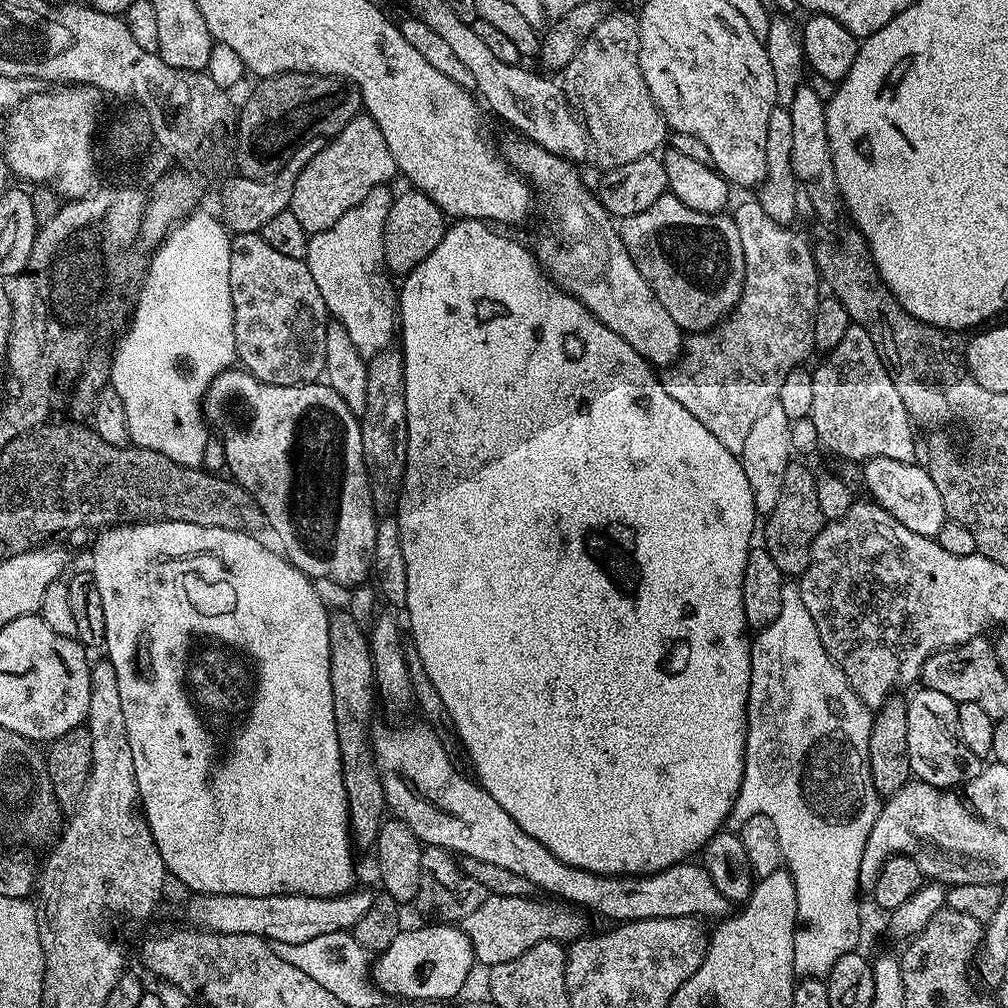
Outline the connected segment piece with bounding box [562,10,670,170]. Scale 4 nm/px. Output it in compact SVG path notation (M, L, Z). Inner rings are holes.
M609 11L604 20L593 30L591 36L580 45L578 54L562 69L562 87L574 105L575 111L582 117L587 128L591 151L596 152L596 160L601 169L607 170L623 166L634 159L642 158L657 151L660 143L667 141L670 129L660 113L660 107L654 102L642 78L640 69L640 21L628 12Z

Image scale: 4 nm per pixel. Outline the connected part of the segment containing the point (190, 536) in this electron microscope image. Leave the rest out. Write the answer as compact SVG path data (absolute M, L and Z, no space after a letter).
M158 520L155 522L120 522L108 526L99 533L100 536L91 545L92 565L90 571L94 582L98 582L98 594L102 598L102 611L106 613L106 638L104 648L106 659L114 666L114 674L118 678L118 695L122 701L122 714L126 714L126 738L130 738L130 754L134 754L134 778L138 782L140 806L144 809L144 817L150 826L150 834L158 846L158 854L162 854L168 876L178 878L185 889L192 894L250 894L251 896L269 896L279 892L301 892L307 896L337 896L353 887L352 879L356 876L356 868L352 865L352 834L348 831L348 803L346 802L346 786L342 786L342 762L338 750L338 734L334 726L334 690L330 690L330 626L328 618L330 608L324 605L315 583L305 574L299 572L279 551L271 552L262 541L250 532L226 530L214 526L198 526L190 522L174 522Z

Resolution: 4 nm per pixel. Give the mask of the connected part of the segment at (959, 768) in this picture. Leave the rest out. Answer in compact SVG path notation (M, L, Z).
M917 687L906 703L906 750L910 750L912 776L939 790L956 790L969 784L984 769L985 761L962 742L958 734L958 704L950 694Z

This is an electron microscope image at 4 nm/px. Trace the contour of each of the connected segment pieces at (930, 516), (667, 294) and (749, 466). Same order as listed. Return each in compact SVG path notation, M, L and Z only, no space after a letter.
M872 459L865 461L864 482L872 494L871 499L886 509L896 521L924 537L935 537L942 528L947 516L942 503L942 496L934 480L930 478L925 467L917 463L895 462L893 459Z
M665 194L646 210L621 219L618 231L634 266L685 333L709 332L734 310L744 289L744 255L731 215L690 210L686 202Z
M780 402L769 403L768 407L758 414L754 426L750 426L750 434L746 438L746 446L738 454L740 470L746 474L746 482L750 482L750 494L754 494L754 506L757 513L767 514L778 506L778 497L782 494L782 482L786 478L786 466L793 463L794 451L791 442L793 417Z

